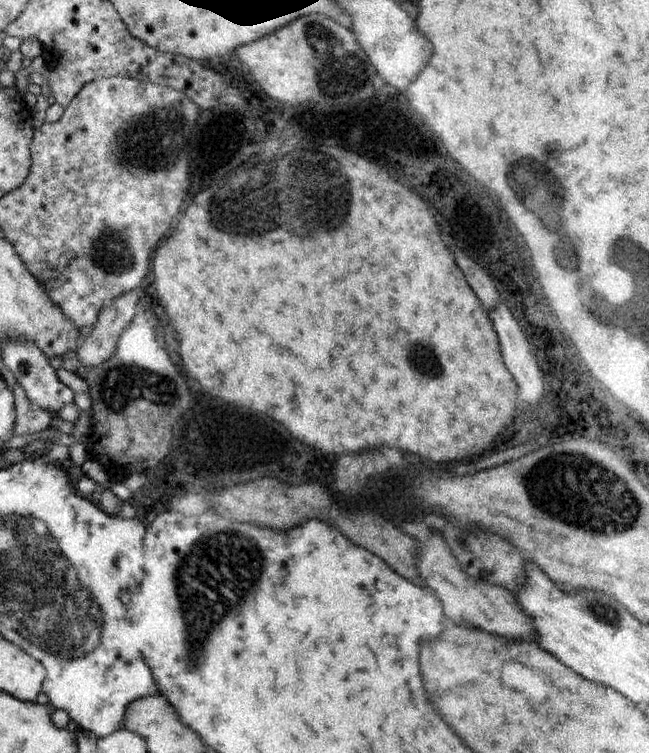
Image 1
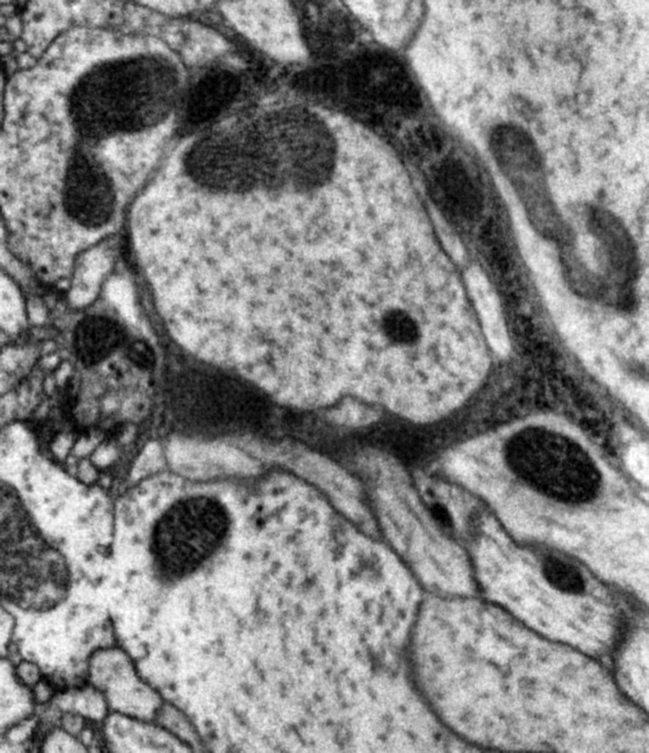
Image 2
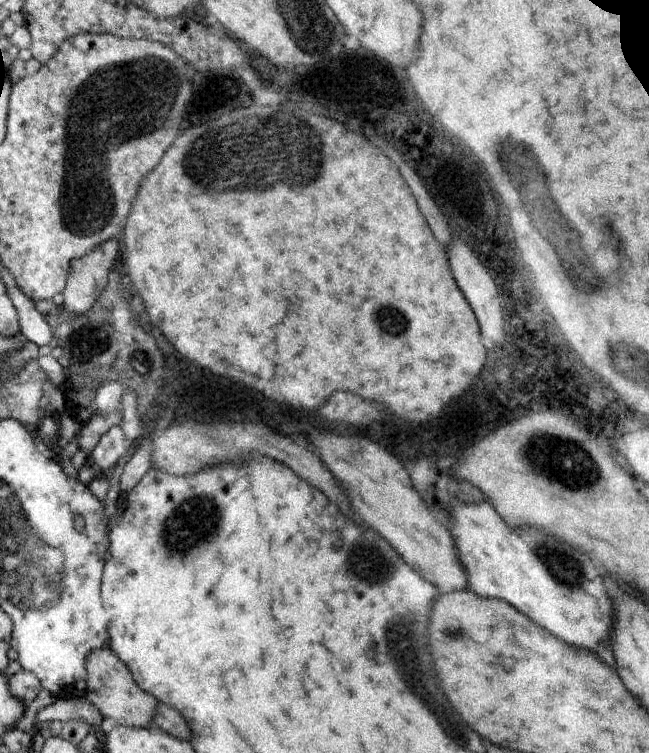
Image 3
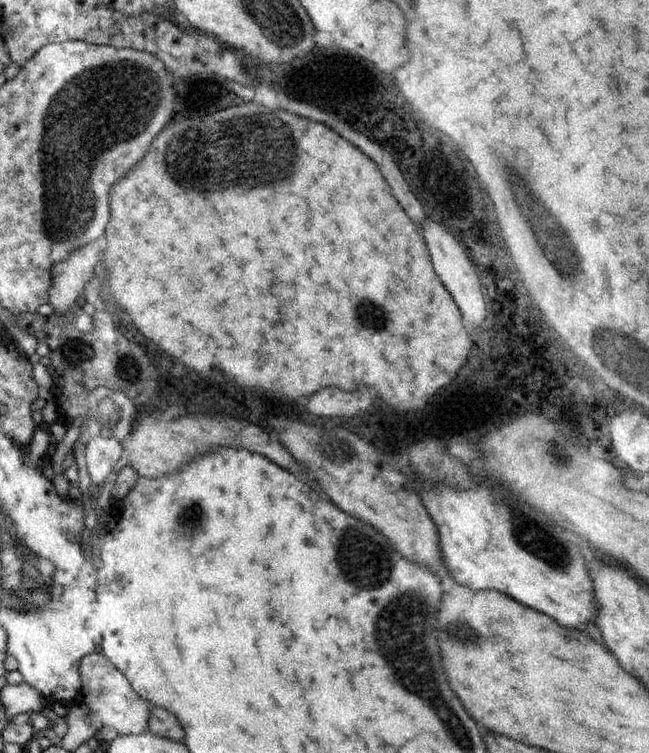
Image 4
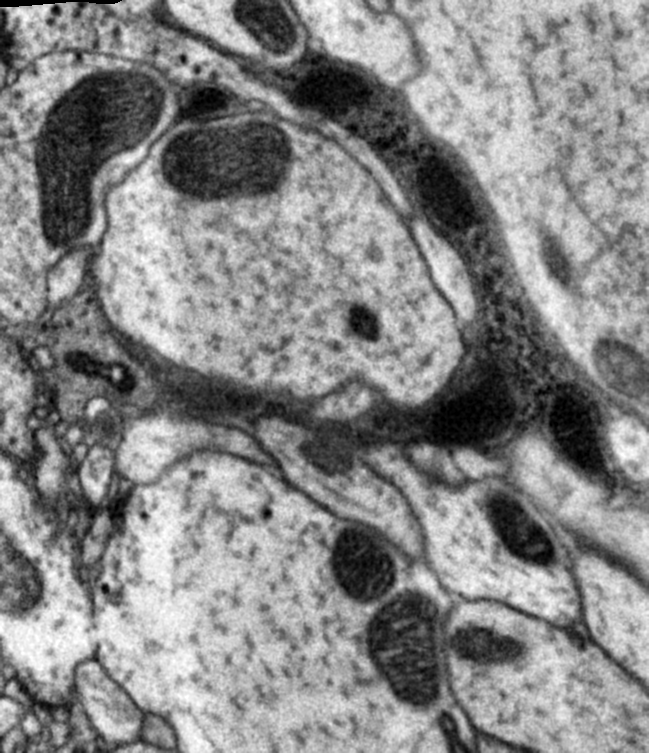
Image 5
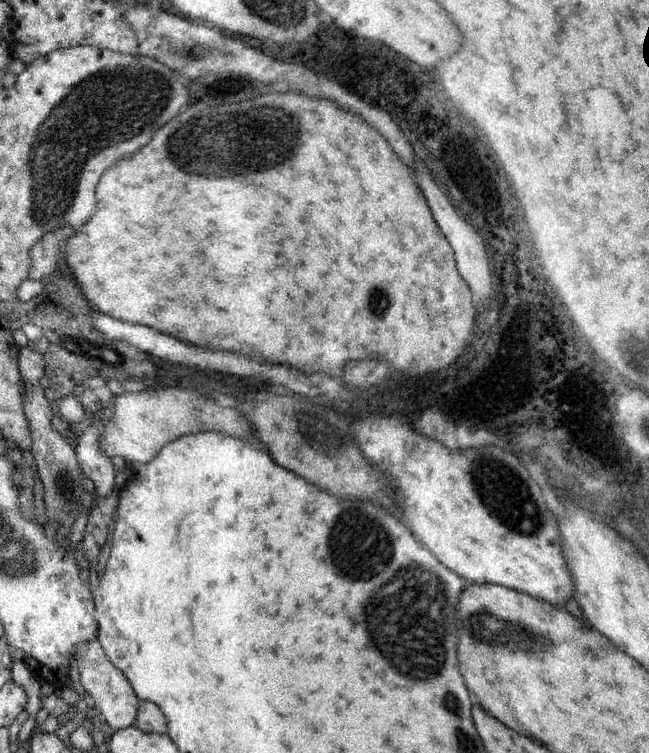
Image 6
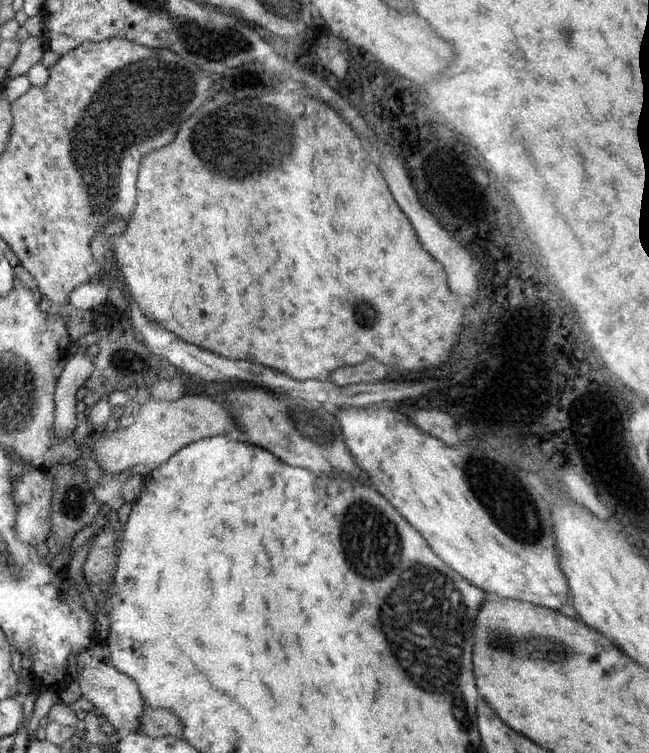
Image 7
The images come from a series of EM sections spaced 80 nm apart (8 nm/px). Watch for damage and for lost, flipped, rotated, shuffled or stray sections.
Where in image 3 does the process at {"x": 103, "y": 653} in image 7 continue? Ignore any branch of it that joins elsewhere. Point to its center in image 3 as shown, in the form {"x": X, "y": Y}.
{"x": 111, "y": 689}

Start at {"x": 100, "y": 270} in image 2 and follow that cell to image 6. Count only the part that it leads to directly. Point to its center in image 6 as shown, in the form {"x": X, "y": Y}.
{"x": 45, "y": 256}

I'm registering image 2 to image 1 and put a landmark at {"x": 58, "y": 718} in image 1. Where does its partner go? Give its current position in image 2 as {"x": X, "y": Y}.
{"x": 26, "y": 667}

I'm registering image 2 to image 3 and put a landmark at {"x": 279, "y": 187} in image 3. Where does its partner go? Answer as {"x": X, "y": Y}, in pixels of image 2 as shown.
{"x": 285, "y": 185}

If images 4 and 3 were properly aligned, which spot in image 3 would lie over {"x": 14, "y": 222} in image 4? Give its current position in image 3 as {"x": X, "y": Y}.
{"x": 33, "y": 213}

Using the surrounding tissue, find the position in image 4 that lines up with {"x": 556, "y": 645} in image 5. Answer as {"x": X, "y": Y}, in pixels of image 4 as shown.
{"x": 560, "y": 635}

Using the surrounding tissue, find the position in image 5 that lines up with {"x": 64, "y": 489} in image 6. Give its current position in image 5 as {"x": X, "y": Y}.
{"x": 62, "y": 512}

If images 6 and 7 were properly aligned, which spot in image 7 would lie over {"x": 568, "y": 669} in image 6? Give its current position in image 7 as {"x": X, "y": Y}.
{"x": 569, "y": 675}

